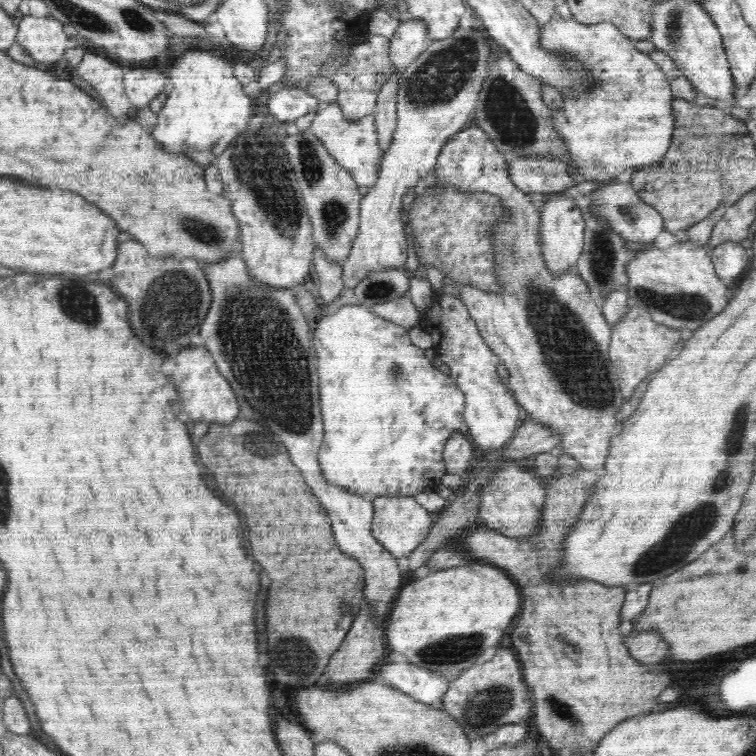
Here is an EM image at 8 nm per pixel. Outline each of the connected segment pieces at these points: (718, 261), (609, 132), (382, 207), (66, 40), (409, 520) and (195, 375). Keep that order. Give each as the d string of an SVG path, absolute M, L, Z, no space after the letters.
M726 241L715 246L710 249L710 255L716 275L726 284L742 276L751 262L750 251L734 241Z
M556 16L542 27L539 42L546 50L575 55L598 79L590 93L580 93L579 97L561 95L562 104L551 112L551 122L554 122L555 130L559 131L560 137L567 144L572 163L580 168L580 178L584 181L615 179L626 171L637 171L644 165L655 165L662 160L669 150L672 129L675 128L674 110L671 107L675 95L672 94L666 74L648 54L636 49L635 41L609 22L585 25L574 18Z
M473 24L467 28L458 26L452 36L443 38L442 41L432 41L410 66L400 71L397 127L393 134L392 146L381 159L377 182L363 192L359 211L359 231L352 243L350 254L342 263L343 284L346 286L356 288L360 282L368 278L368 273L403 268L408 258L408 237L404 233L404 223L400 219L400 208L404 202L404 196L410 188L416 190L419 184L432 176L444 146L472 121L481 84L488 75L488 58L492 56L492 45L483 40L484 36L487 36L487 33L479 24Z
M17 17L16 43L20 43L34 61L62 64L63 54L72 48L73 38L64 33L64 25L52 17Z
M374 497L374 516L372 521L372 534L380 545L384 545L388 552L398 560L408 556L413 550L418 548L420 541L430 534L432 528L432 518L430 512L422 507L412 497Z
M204 346L184 349L176 355L176 370L172 374L172 382L180 393L183 416L192 421L205 421L209 424L230 425L239 416L239 404L232 385L220 375L212 353Z

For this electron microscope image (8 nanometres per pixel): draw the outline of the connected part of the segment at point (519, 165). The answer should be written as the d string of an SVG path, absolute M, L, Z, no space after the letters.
M509 156L506 168L514 185L531 195L562 192L573 185L573 175L565 170L564 162Z

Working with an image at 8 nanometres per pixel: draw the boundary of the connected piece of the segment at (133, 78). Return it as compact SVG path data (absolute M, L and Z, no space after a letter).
M162 66L152 70L144 68L126 68L124 70L123 85L131 106L137 109L145 107L166 86L167 71Z

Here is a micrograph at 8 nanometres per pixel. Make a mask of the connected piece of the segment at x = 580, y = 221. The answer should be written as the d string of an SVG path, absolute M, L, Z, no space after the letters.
M570 196L551 197L539 214L541 224L542 255L546 267L555 276L564 274L565 270L576 266L584 246L584 218L574 198Z

